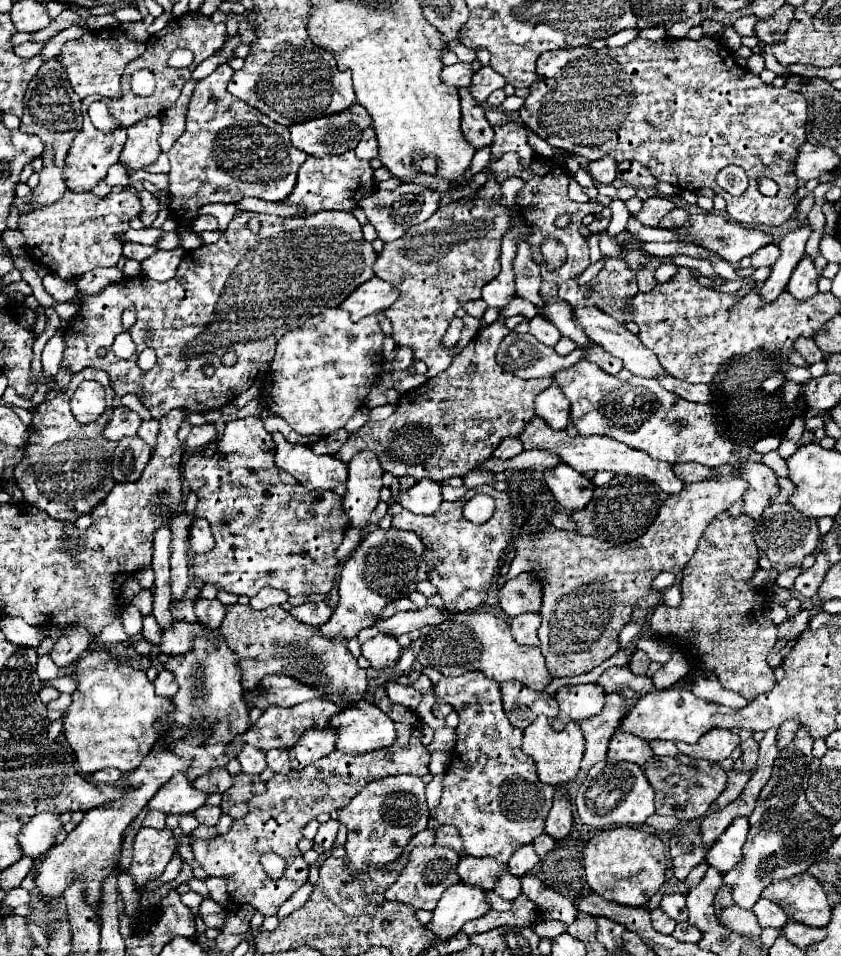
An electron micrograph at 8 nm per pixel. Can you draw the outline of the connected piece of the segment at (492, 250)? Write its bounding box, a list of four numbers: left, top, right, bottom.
[373,177,509,379]

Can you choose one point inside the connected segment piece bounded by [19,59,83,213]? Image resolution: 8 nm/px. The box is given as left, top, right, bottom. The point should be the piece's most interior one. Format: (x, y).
(52, 111)

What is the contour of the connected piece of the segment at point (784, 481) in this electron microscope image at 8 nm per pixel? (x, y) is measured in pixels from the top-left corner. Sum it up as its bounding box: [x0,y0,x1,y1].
[773,477,795,503]

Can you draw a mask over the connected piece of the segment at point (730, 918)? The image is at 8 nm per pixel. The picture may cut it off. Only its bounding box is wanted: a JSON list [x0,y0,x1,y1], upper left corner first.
[719,905,761,937]

